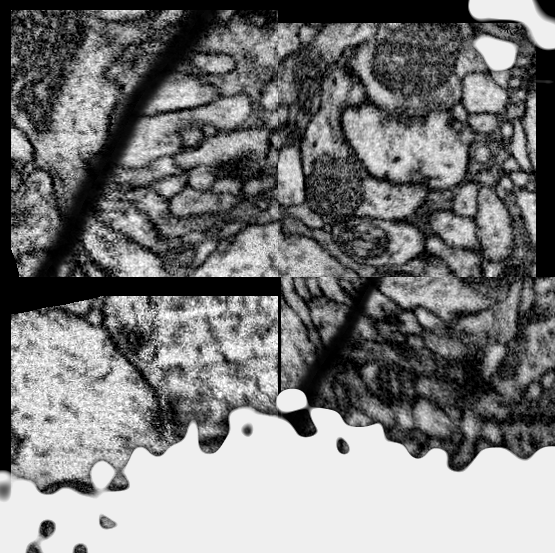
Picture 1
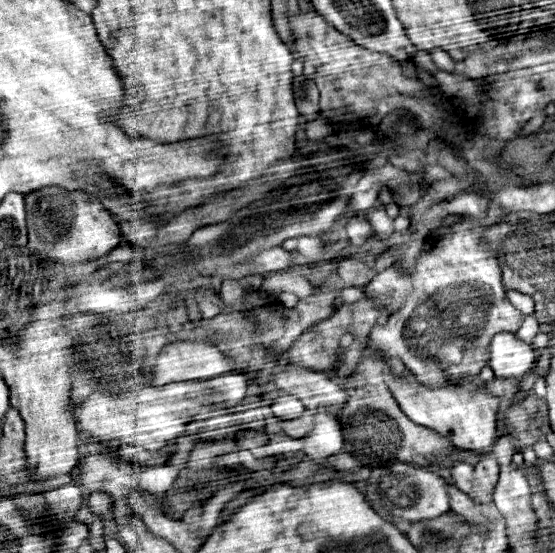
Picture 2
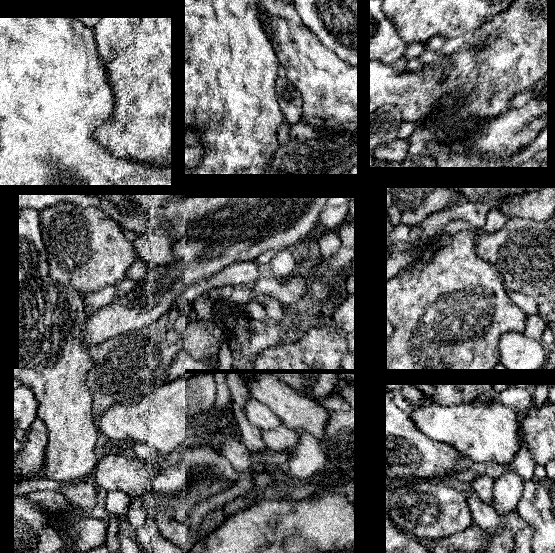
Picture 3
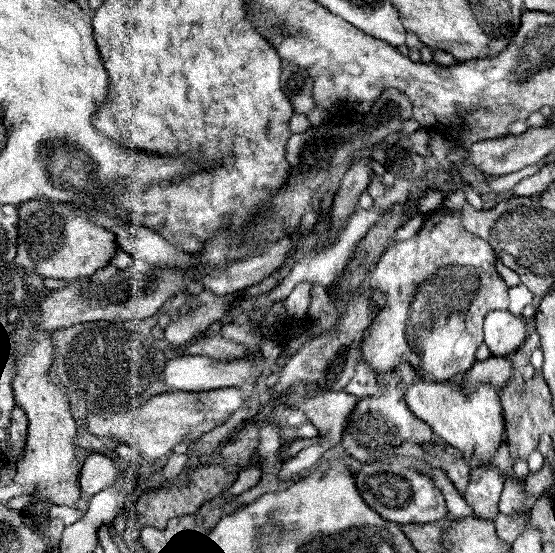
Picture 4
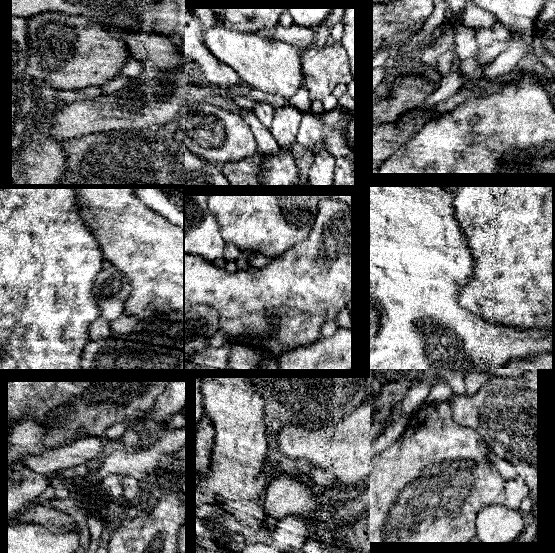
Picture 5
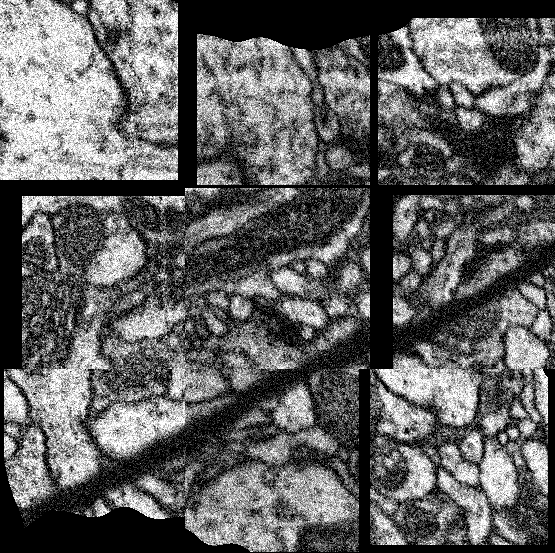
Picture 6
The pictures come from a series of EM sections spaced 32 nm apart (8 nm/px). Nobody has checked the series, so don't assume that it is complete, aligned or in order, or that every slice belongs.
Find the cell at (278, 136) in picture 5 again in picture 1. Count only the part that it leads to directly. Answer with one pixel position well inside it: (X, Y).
(466, 201)

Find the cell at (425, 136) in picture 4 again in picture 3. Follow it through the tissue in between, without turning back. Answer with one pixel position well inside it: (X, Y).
(396, 151)

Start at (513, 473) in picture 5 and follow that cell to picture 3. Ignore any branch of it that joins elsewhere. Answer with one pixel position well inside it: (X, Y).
(525, 303)

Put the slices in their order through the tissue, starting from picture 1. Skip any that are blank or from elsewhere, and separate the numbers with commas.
1, 6, 2, 3, 5, 4

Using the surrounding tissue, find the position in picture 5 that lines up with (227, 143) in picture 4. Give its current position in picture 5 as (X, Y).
(18, 337)

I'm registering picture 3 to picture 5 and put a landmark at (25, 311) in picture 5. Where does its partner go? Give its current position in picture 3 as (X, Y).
(221, 103)

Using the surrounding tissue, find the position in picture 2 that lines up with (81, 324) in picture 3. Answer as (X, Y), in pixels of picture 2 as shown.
(53, 293)

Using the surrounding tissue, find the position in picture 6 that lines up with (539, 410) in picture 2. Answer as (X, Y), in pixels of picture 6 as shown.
(524, 390)

